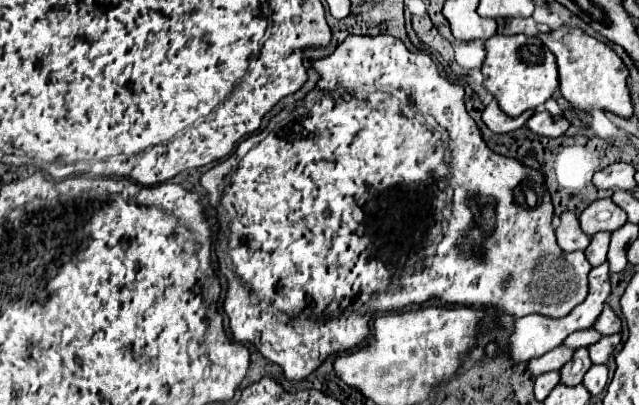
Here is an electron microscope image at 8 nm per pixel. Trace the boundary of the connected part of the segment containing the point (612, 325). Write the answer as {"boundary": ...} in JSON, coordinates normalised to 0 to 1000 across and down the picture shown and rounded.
{"boundary":[[[948,751],[945,756],[945,770],[939,775],[939,785],[933,790],[930,810],[942,825],[942,830],[951,830],[951,825],[967,825],[973,815],[973,795],[970,785],[961,775],[961,765]]]}

